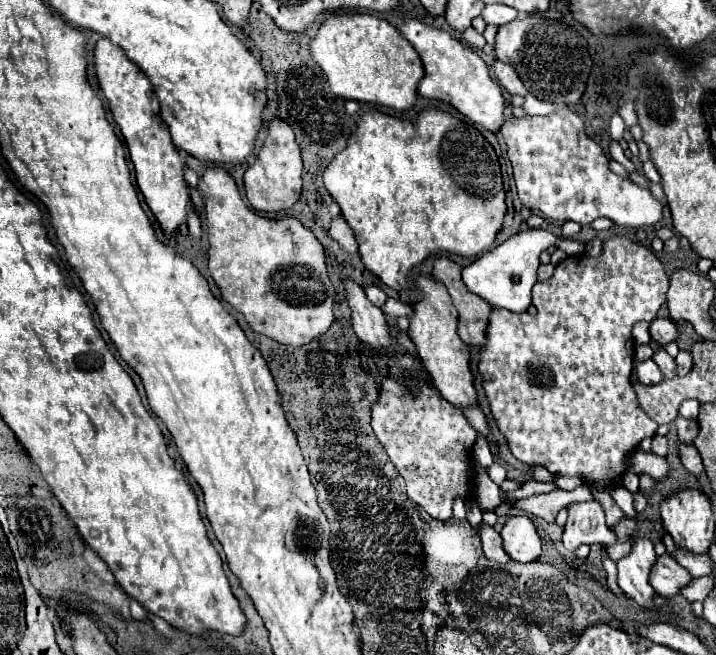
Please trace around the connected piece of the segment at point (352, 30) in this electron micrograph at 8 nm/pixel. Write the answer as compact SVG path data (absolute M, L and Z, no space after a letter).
M332 14L322 22L310 52L326 72L336 96L356 102L372 102L400 112L406 112L416 104L416 88L424 76L422 60L398 28L386 20L370 14Z

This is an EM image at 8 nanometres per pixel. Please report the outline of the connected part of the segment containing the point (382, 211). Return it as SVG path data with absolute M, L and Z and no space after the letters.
M438 108L420 112L416 124L408 122L408 120L398 120L398 118L388 116L384 112L378 112L378 110L366 112L360 118L356 134L352 134L352 138L348 140L348 150L342 150L340 154L336 154L336 158L328 164L328 168L324 172L324 184L326 184L326 190L332 194L332 198L338 202L344 220L354 230L354 236L358 242L358 252L360 252L364 266L396 292L410 288L410 276L412 276L414 268L418 264L422 264L434 252L448 252L448 254L456 254L462 258L474 258L474 256L484 254L492 246L492 242L496 240L496 234L500 232L502 222L504 222L504 214L506 214L506 202L504 202L506 196L504 196L500 164L498 164L494 148L484 140L484 136L474 126L464 124L462 120L458 120L458 118L454 118L448 112L442 112Z

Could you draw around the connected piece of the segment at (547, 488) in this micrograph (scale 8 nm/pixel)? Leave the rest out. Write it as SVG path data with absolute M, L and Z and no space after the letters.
M528 481L516 491L508 492L508 496L511 499L511 501L515 502L528 496L531 496L532 494L551 492L552 490L555 489L557 488L553 482L539 483L536 481Z

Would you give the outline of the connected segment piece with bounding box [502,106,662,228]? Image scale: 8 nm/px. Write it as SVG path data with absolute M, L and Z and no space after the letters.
M564 106L564 108L556 110L556 114L550 114L550 116L512 118L504 124L502 136L508 144L508 158L514 168L518 198L532 212L538 212L540 216L546 216L552 220L562 220L562 222L574 220L582 226L590 224L592 220L596 220L600 216L610 218L614 224L628 226L628 228L646 228L646 226L654 226L662 220L662 202L658 202L648 188L642 188L642 186L634 184L632 180L610 172L606 154L594 140L590 140L584 134L582 120L570 108Z

